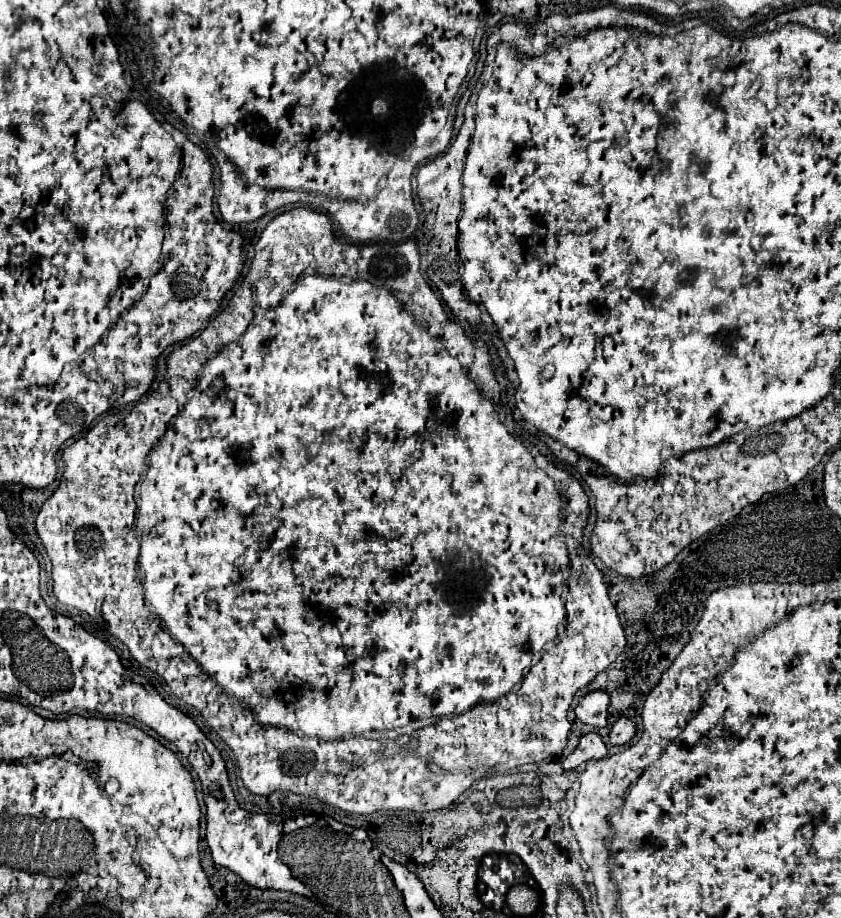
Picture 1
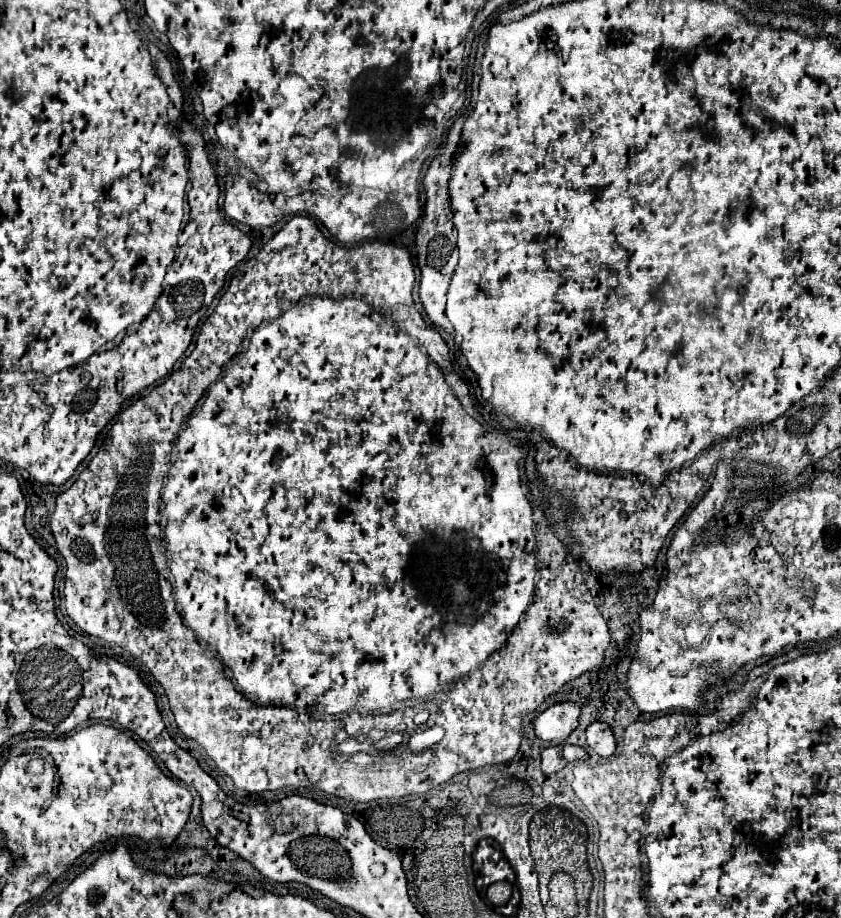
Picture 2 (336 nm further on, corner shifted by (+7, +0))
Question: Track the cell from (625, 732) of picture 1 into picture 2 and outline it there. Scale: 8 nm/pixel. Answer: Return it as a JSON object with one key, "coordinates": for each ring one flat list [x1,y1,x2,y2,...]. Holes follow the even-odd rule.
{"coordinates":[[593,722,587,728,587,746,595,750,601,758,609,758,615,754,615,736,611,728,603,722]]}

